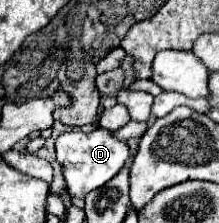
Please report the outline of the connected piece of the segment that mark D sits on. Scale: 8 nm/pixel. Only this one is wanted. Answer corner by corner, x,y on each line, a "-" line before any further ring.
101,127
91,133
83,133
83,131
63,133
57,139
55,147
57,147
57,161
61,163
63,175
67,181
67,193
71,197
79,197
79,199
85,199
85,195
89,191
101,187
109,179
113,179
129,159
127,143
115,139
111,135
111,131
101,129

